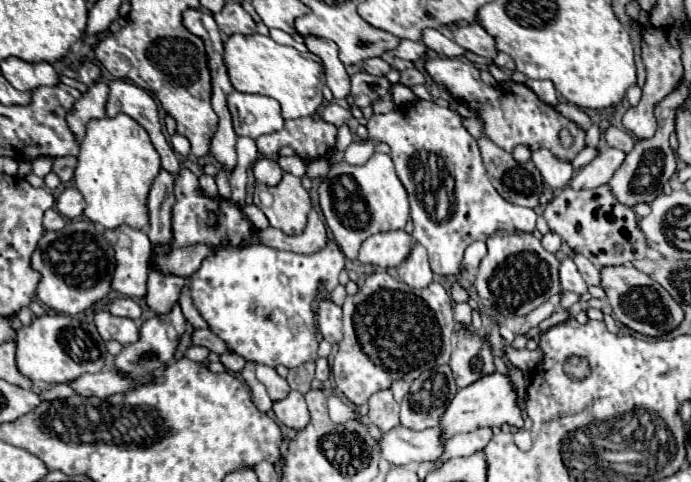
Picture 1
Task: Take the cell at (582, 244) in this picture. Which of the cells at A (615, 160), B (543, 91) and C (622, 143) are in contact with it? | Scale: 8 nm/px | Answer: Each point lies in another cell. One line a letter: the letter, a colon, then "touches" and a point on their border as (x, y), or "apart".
A: touches (585, 188)
B: apart
C: apart

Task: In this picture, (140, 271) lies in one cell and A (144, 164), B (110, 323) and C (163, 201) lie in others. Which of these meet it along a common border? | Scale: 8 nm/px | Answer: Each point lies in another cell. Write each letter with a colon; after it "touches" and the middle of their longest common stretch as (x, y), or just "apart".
A: touches (124, 224)
B: apart
C: touches (149, 238)

